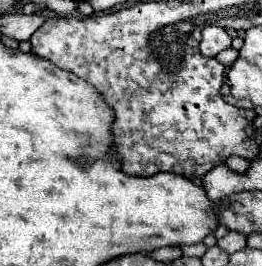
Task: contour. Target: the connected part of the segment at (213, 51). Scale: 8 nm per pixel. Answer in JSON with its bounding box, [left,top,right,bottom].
[200,27,232,57]

